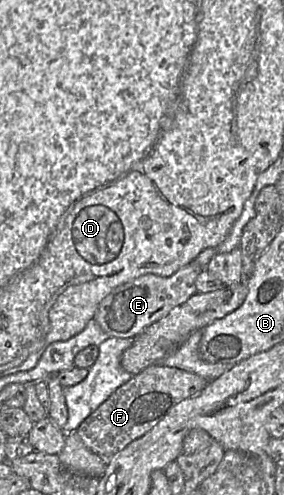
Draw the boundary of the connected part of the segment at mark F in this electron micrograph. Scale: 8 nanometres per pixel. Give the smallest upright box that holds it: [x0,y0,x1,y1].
[76,365,209,464]

